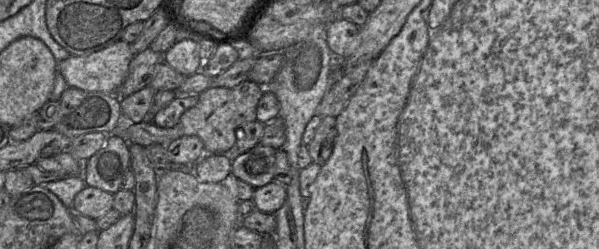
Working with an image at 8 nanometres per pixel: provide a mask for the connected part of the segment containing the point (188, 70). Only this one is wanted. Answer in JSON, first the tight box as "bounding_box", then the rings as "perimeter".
{"bounding_box":[163,39,204,77],"perimeter":[[[194,39],[176,42],[164,53],[163,60],[185,77],[198,72],[204,63],[199,54],[199,42]]]}

